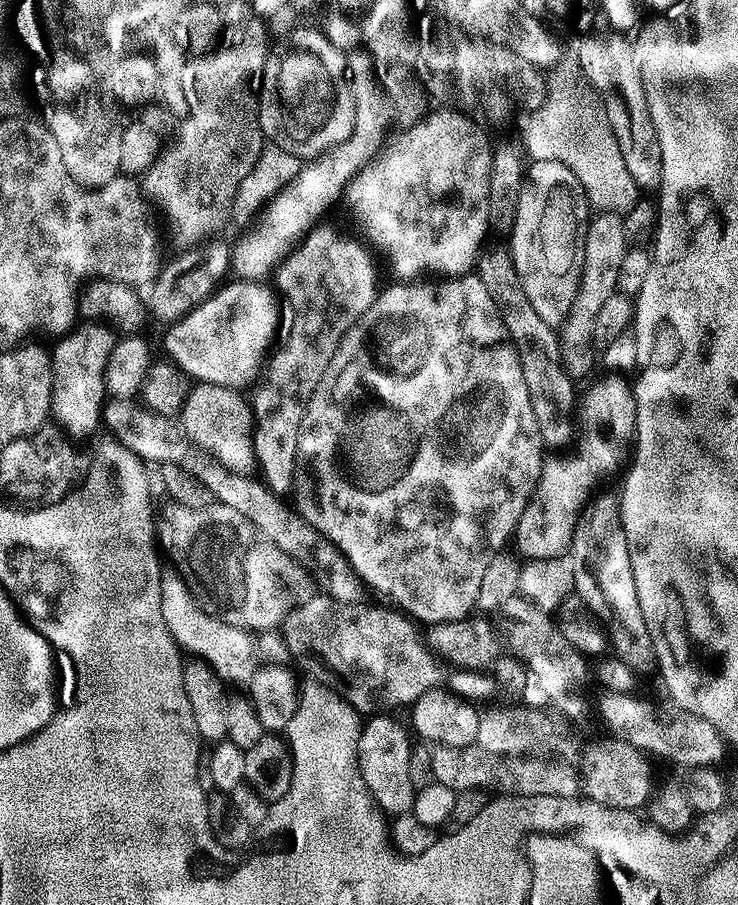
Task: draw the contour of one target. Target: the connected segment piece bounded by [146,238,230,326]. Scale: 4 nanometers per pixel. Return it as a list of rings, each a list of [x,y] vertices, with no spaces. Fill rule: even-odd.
[[[209,239],[199,246],[193,246],[181,251],[168,265],[161,267],[151,281],[152,293],[146,296],[146,308],[156,320],[161,320],[164,326],[182,320],[185,313],[195,308],[205,296],[217,287],[218,281],[230,270],[230,248],[226,243]],[[164,268],[164,269],[163,269]],[[156,280],[156,281],[155,281]]]

